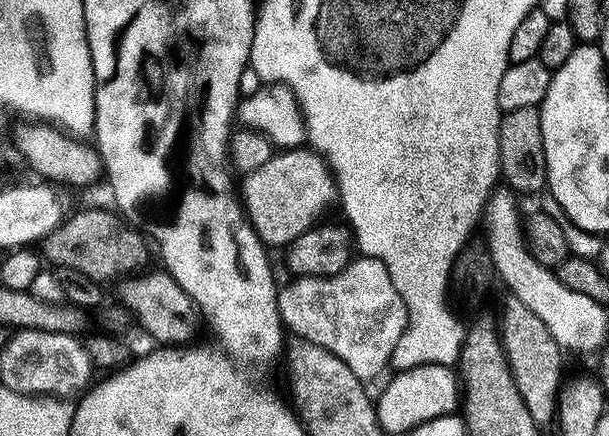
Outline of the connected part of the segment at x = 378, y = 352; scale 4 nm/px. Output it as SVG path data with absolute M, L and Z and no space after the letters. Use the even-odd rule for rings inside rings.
M369 258L355 259L354 263L344 270L344 274L336 274L328 278L298 278L287 288L283 287L278 293L278 309L282 315L283 325L294 331L293 335L299 340L306 340L318 348L328 350L352 370L363 382L371 382L385 368L391 367L390 359L400 346L400 338L404 338L406 329L410 327L408 306L404 306L404 298L392 286L392 274L379 262Z

